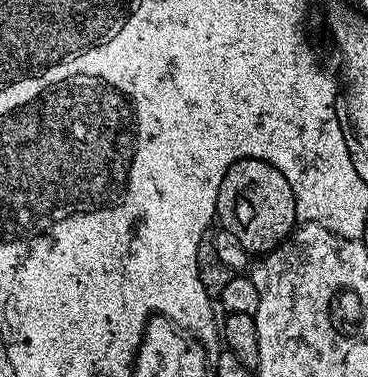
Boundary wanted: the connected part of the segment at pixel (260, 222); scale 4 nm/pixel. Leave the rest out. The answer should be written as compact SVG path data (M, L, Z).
M241 159L227 169L219 185L216 218L220 226L239 237L246 253L268 253L285 242L298 226L297 202L288 175L262 159Z

